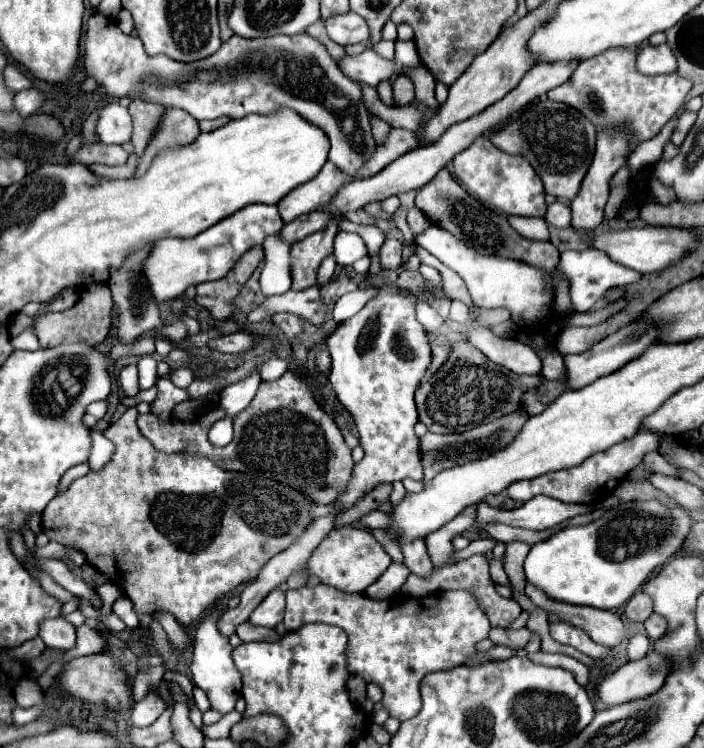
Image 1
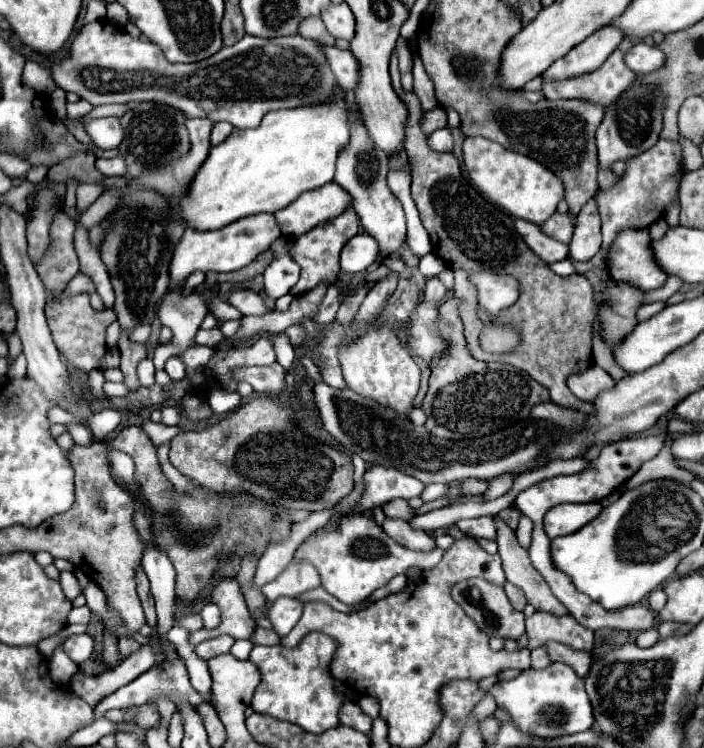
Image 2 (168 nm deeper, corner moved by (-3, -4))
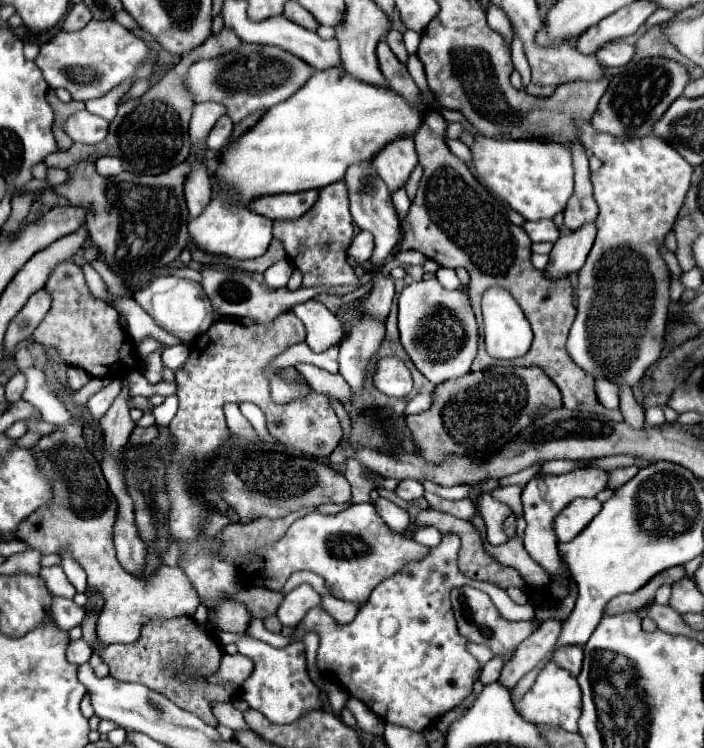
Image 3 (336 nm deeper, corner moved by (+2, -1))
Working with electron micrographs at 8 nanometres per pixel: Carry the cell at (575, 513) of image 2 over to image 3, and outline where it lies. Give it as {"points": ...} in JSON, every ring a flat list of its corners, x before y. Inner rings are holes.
{"points":[[576,498,572,500,556,518,554,532,558,542,572,540,580,530,584,530,590,520,600,512,600,502,596,498]]}

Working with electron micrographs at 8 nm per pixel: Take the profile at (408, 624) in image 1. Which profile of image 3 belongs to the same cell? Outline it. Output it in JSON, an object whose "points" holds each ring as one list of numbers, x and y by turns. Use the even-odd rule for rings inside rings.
{"points":[[442,536,440,546,434,546,422,562,412,562,400,574,380,582,350,624,334,622,324,608,316,606,308,610,290,638,302,640,306,632,316,632,320,636,318,668,324,674,340,682,350,696,362,700,384,722,424,732,472,692,482,672,482,664,468,652,468,638,456,628,450,588,464,584,480,588,490,594,507,620,527,621,534,616,534,606,515,604,504,588,464,574,456,576,459,550,458,536]]}

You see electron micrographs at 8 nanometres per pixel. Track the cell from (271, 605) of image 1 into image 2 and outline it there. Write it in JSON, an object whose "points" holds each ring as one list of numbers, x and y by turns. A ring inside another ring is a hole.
{"points":[[281,597,277,599,271,609,269,609,269,621,273,623,273,629,285,637,293,627,295,623,299,621,303,613,303,603,297,601,297,599,291,599,291,597]]}

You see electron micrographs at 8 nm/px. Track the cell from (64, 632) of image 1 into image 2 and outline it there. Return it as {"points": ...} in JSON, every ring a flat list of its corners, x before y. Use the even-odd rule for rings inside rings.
{"points":[[87,633,85,635,73,635,63,643,63,651,69,655,71,661,75,661,79,665,91,657,93,639]]}

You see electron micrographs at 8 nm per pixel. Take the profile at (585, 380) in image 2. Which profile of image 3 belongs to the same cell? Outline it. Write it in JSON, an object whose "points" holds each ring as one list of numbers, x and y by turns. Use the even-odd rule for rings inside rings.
{"points":[[596,378,594,384,596,390,596,400,604,408,618,408,618,386,606,378]]}

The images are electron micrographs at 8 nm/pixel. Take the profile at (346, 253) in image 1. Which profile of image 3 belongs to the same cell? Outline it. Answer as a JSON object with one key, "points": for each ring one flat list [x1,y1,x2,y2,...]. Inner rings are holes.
{"points":[[358,232,348,248,348,258,352,264,364,264,370,260,374,250,374,238,368,232]]}

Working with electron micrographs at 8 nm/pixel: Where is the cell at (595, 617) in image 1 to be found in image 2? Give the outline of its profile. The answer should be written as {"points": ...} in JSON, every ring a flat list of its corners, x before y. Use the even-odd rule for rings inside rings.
{"points":[[495,515,495,525,499,529,497,533,497,545,499,545,499,557,503,561,503,571,507,573,507,581,519,587,527,601,537,607,539,611,555,613,555,615,567,615,565,605,551,593,551,587,543,581,539,571,531,565,529,553,517,543,515,531,509,529,509,525]]}

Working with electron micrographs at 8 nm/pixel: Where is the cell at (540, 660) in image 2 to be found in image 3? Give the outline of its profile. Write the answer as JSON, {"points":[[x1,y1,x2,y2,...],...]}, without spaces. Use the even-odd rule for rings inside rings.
{"points":[[556,620,542,622,538,632,534,632,530,638,526,638,518,646,514,658,504,666,498,682,502,686,508,686,508,690,512,690,520,682,520,678,528,674,528,670,534,670,538,662,548,658,548,654,556,646,560,628,562,628,562,624]]}

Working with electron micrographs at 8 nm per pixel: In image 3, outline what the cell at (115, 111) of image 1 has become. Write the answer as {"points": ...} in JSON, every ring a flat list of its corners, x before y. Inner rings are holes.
{"points":[[82,110,68,118,68,122,64,124,64,130,74,142,98,144,108,134,108,122,100,116,90,114,88,110]]}

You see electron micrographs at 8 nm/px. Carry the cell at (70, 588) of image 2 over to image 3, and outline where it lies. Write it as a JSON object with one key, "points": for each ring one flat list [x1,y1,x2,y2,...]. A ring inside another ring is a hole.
{"points":[[52,566,52,568,42,568,40,576,46,580,46,586,52,590,54,596,62,596,62,598,74,598,76,590,74,586,68,582,64,570,60,566]]}

